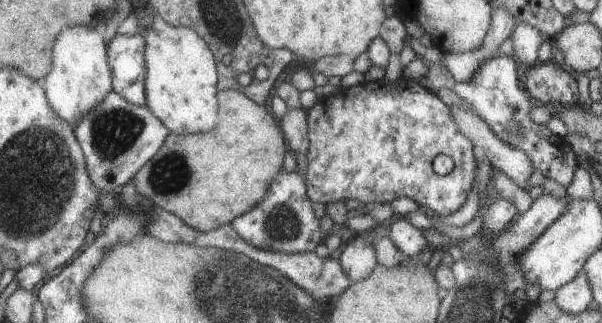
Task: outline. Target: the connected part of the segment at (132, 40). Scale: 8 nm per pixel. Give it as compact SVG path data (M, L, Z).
M114 34L107 42L107 62L111 68L111 89L130 103L145 106L145 61L142 59L145 41L140 34Z

